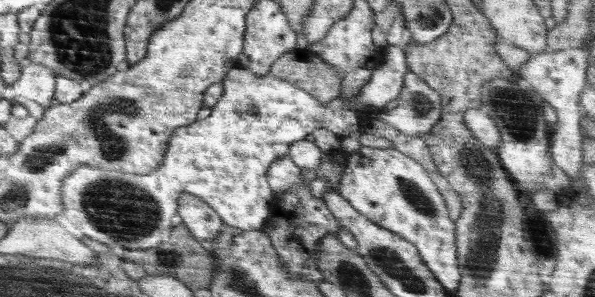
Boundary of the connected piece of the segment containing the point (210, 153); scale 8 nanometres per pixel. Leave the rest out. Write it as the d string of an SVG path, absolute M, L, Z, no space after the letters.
M237 66L231 69L221 81L223 95L212 107L211 114L182 127L174 134L170 142L170 152L161 168L148 175L131 174L105 170L94 166L82 166L66 178L64 185L64 201L66 211L57 220L69 232L79 238L89 238L105 242L109 246L121 244L125 248L141 250L155 248L166 241L174 228L179 225L180 201L185 193L195 194L209 206L218 211L222 221L241 230L261 230L270 216L270 209L275 200L274 191L268 180L270 166L286 154L294 159L298 167L314 170L322 164L322 149L315 143L307 141L305 136L314 130L324 128L335 134L359 137L363 126L358 117L358 110L352 109L337 95L330 103L323 104L310 95L302 87L295 86L285 79L273 75L252 74L249 69Z

